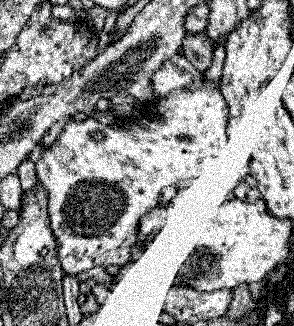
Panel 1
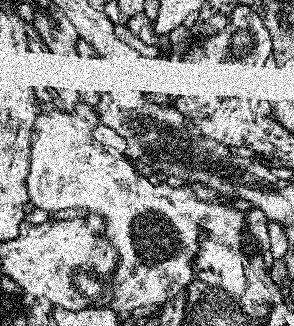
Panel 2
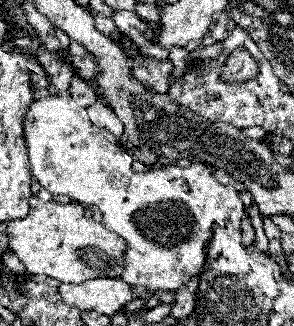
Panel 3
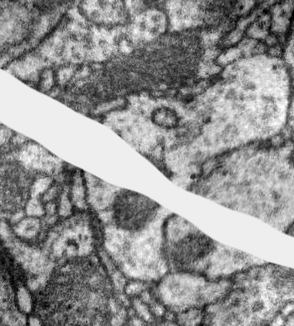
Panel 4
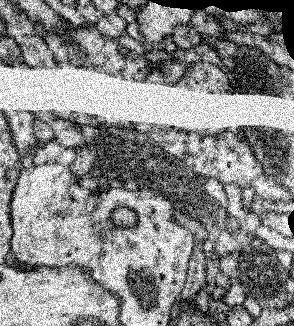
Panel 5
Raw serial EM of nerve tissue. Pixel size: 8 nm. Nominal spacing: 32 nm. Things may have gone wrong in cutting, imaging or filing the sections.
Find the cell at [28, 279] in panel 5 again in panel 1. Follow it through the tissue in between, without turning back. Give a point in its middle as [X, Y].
[233, 244]

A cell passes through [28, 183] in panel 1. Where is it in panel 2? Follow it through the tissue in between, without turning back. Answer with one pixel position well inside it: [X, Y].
[256, 223]

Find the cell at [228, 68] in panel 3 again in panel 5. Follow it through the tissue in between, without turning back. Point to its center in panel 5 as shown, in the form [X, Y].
[205, 84]

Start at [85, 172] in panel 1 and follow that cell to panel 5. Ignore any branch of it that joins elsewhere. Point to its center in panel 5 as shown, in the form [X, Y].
[53, 224]

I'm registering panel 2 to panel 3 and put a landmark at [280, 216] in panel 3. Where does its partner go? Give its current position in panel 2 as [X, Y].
[288, 224]

